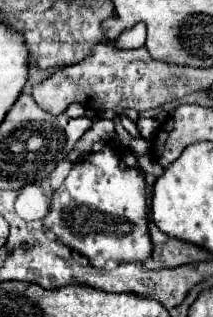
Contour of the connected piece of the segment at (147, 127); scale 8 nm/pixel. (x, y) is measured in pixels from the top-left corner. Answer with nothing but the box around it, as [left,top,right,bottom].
[137,118,159,140]

